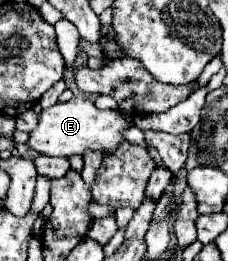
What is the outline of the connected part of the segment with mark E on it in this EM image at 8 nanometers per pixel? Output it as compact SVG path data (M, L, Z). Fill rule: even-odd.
M73 97L67 103L57 103L39 113L37 127L33 131L29 131L27 147L37 151L39 155L49 155L49 157L83 155L85 149L111 153L125 141L123 129L127 129L131 125L133 123L123 119L123 115L119 111L109 111L109 109L101 111L89 99Z

